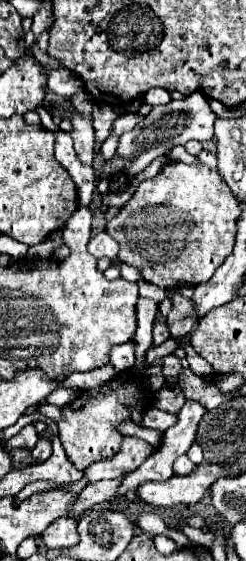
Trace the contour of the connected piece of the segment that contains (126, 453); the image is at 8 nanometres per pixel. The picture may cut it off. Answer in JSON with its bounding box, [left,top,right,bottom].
[85,436,153,482]

